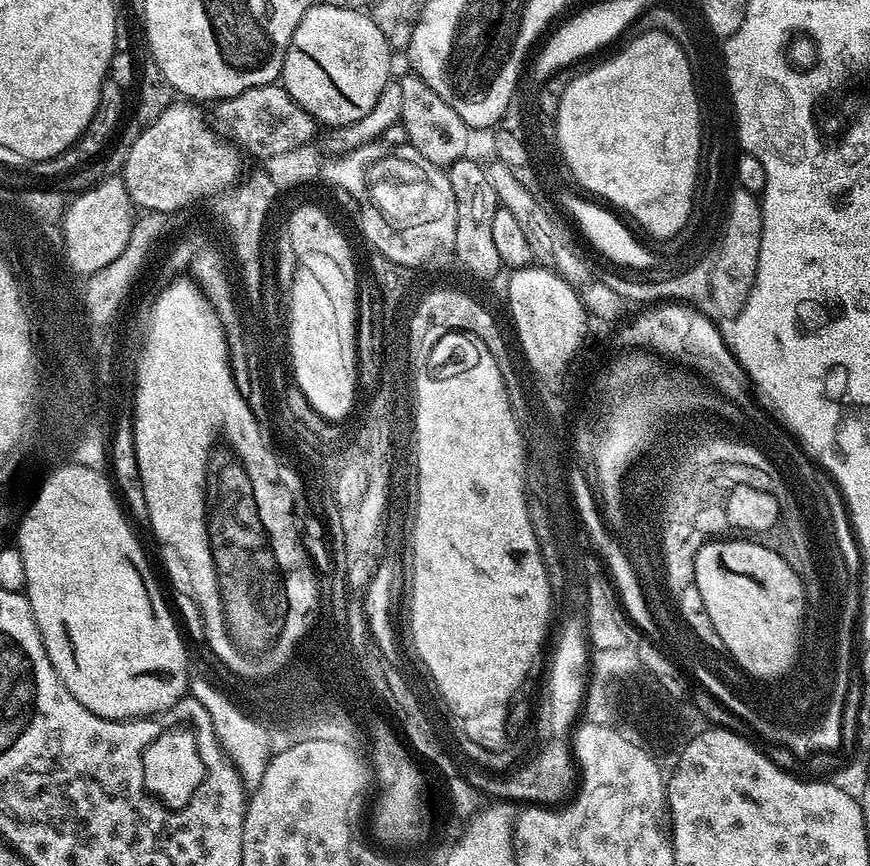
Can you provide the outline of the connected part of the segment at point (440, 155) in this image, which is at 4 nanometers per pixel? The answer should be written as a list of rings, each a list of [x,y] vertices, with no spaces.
[[[415,72],[399,79],[402,88],[402,110],[400,123],[406,128],[408,143],[414,146],[427,161],[447,166],[463,159],[469,152],[471,129],[462,118],[440,98]]]

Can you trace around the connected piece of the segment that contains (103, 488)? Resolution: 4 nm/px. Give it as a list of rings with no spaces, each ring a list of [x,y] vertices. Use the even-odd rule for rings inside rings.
[[[69,462],[64,467],[64,472],[56,472],[52,480],[48,480],[48,488],[44,488],[44,496],[40,500],[30,500],[28,517],[19,521],[15,529],[15,547],[19,548],[22,554],[22,566],[26,566],[26,582],[24,592],[30,602],[30,610],[36,619],[38,630],[42,634],[42,642],[46,646],[46,654],[54,666],[54,670],[62,678],[66,690],[86,706],[94,714],[98,714],[107,720],[135,720],[137,718],[152,718],[157,714],[164,714],[167,710],[175,709],[179,700],[183,700],[190,688],[190,671],[188,672],[188,652],[184,649],[184,640],[180,637],[180,628],[164,601],[164,592],[148,565],[148,556],[140,545],[138,537],[132,533],[129,517],[114,491],[114,484],[107,476],[96,469],[96,466],[86,466],[77,462]]]

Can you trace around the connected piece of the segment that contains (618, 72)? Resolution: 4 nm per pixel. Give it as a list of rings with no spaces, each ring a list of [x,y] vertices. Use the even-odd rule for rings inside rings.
[[[645,31],[642,37],[644,40],[630,41],[628,48],[622,49],[617,56],[602,61],[597,68],[592,68],[589,72],[574,77],[559,93],[557,108],[560,109],[561,139],[566,142],[570,164],[576,168],[576,177],[580,182],[579,187],[585,193],[593,192],[593,194],[588,194],[607,202],[613,209],[623,213],[625,217],[633,216],[650,235],[662,238],[666,230],[679,228],[682,213],[688,212],[688,172],[696,169],[696,152],[694,152],[696,108],[694,108],[692,87],[696,85],[697,81],[693,79],[690,62],[687,61],[687,53],[680,48],[678,41],[662,38],[658,31]]]

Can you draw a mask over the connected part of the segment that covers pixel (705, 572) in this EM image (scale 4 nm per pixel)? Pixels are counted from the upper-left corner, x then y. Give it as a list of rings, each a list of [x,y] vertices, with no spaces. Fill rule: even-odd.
[[[716,538],[711,542],[703,544],[698,550],[696,556],[696,569],[695,569],[695,585],[698,588],[698,593],[702,594],[702,601],[705,602],[705,611],[710,614],[710,621],[713,623],[713,629],[717,631],[717,637],[724,643],[723,651],[729,656],[732,655],[736,659],[736,664],[740,668],[745,668],[749,677],[764,676],[764,678],[771,678],[775,673],[781,673],[793,667],[792,662],[797,661],[798,652],[796,656],[796,643],[801,643],[801,625],[804,623],[806,617],[806,601],[805,591],[802,581],[798,574],[790,568],[780,555],[774,550],[770,550],[762,542],[754,541],[755,539],[746,538],[750,540],[724,540],[726,538]]]

